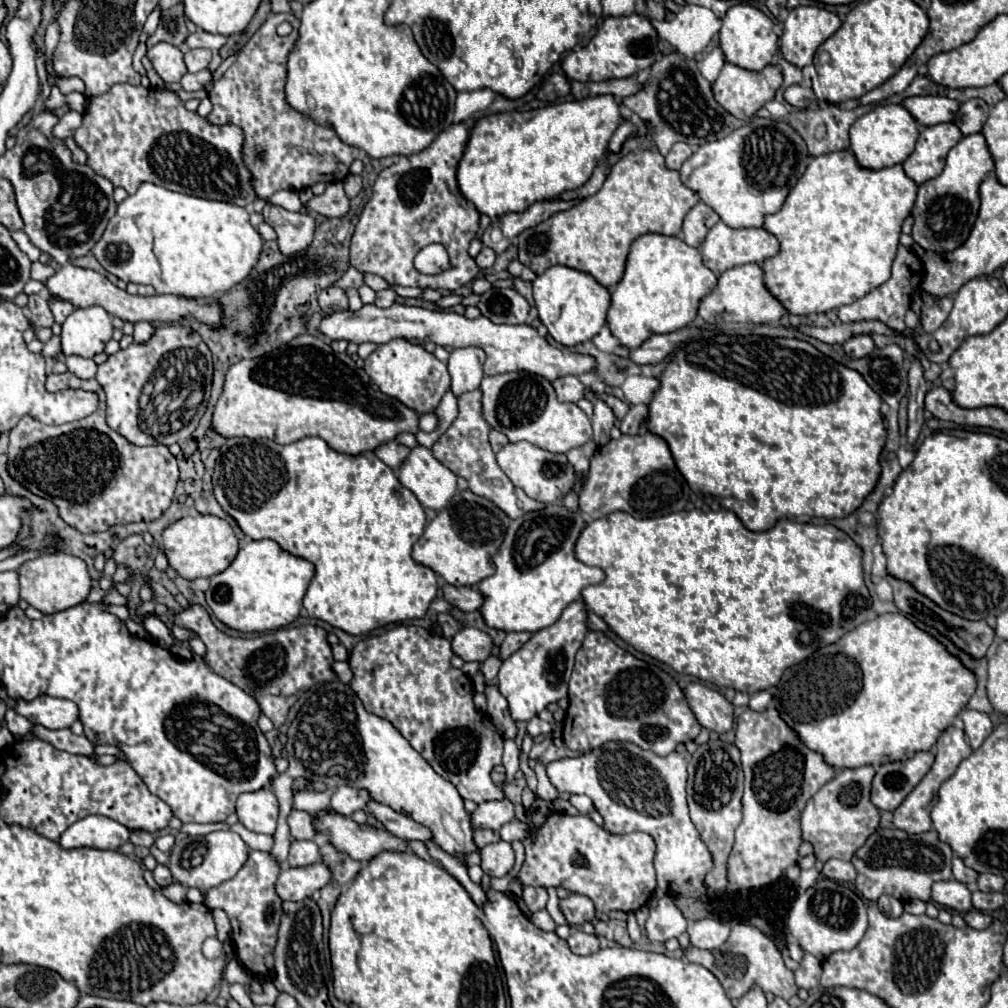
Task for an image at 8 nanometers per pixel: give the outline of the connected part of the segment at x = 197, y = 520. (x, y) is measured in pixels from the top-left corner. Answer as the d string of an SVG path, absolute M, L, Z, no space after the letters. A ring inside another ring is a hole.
M187 516L163 530L161 546L169 560L169 566L179 576L187 580L195 580L195 578L209 578L223 572L235 558L239 550L239 540L231 530L231 526L217 516Z

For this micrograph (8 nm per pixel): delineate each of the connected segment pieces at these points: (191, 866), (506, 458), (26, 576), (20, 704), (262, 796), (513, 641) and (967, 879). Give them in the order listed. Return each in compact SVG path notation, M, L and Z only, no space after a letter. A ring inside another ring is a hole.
M217 830L205 836L179 836L173 846L169 870L177 882L189 888L199 888L203 894L227 880L231 880L247 862L249 846L231 830Z
M509 442L509 444L505 444L497 452L497 464L515 486L525 490L525 494L529 498L535 498L535 500L545 502L545 504L557 502L571 488L573 478L575 478L573 468L569 466L565 454L553 454L553 452L541 450L539 446L533 446L529 442L515 442L515 444Z
M49 552L23 562L19 568L19 584L21 584L21 598L43 614L55 614L77 606L85 602L91 590L87 564L81 558L71 556L67 552Z
M39 696L33 702L15 700L13 710L27 720L33 720L35 724L41 724L51 730L69 728L79 718L79 710L71 700L51 696Z
M269 788L241 794L237 800L237 816L247 830L273 836L279 818L279 804L275 794Z
M509 632L509 634L505 636L505 640L503 640L503 644L499 646L499 658L501 658L501 660L509 658L509 656L511 656L513 652L517 652L529 638L531 638L529 632Z
M957 856L953 858L953 878L959 880L959 882L963 882L963 884L967 884L967 888L971 888L971 892L977 890L977 878L979 878L979 874L975 870L967 868L963 864L963 860L957 858Z

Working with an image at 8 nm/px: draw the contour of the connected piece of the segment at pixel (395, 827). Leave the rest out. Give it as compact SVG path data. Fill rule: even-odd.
M375 800L367 802L365 808L371 816L375 816L385 828L387 832L391 832L393 836L399 836L401 840L431 840L431 832L429 828L417 824L415 820L411 820L409 816L395 812L393 808L387 808L385 804L379 804Z

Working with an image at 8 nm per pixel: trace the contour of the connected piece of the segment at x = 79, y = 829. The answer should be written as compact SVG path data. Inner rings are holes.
M87 816L73 826L69 826L59 844L63 848L99 848L99 850L119 850L121 844L129 840L131 830L107 816Z

